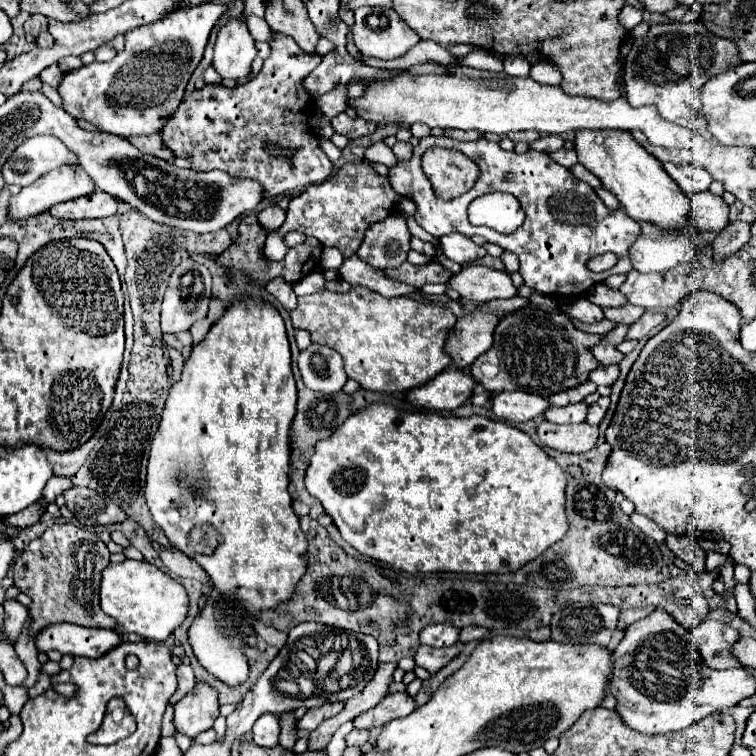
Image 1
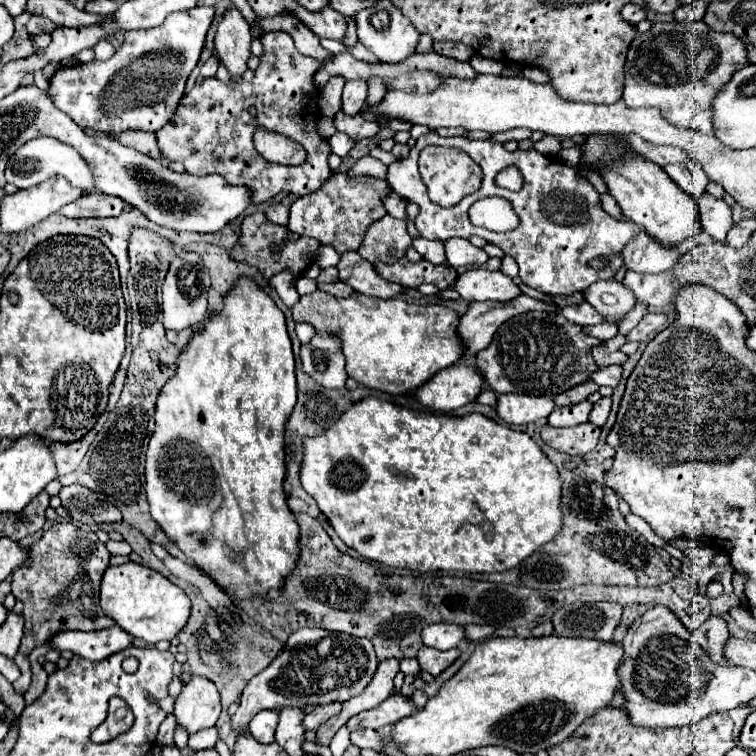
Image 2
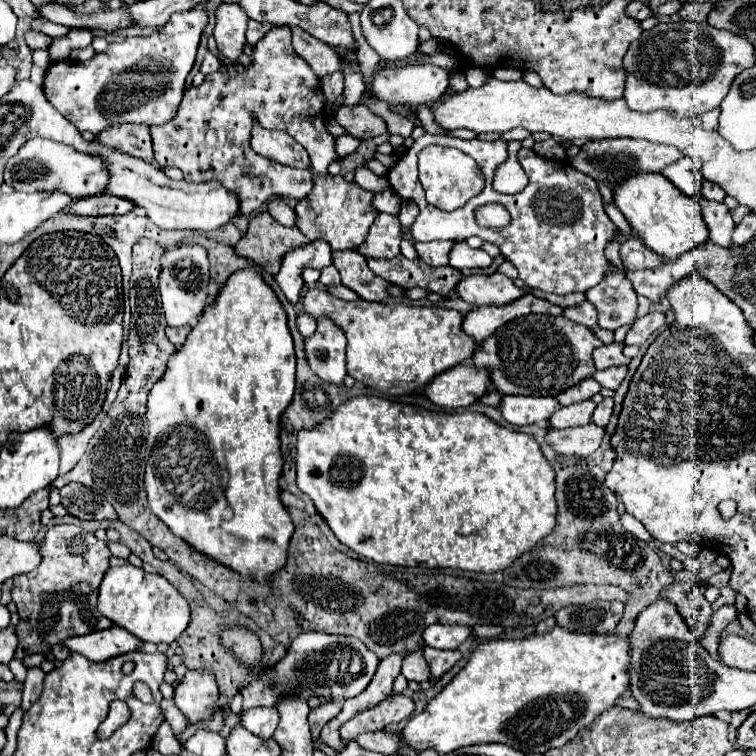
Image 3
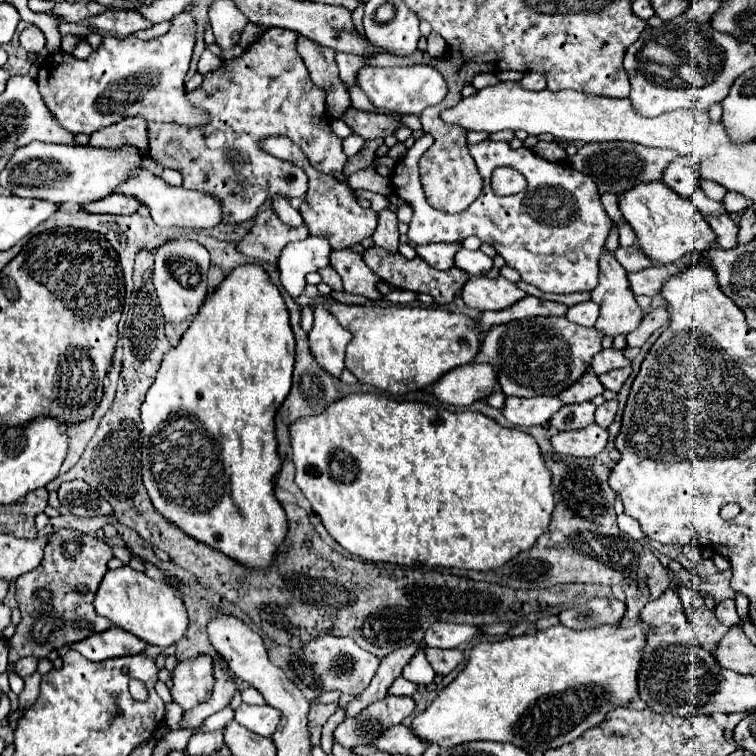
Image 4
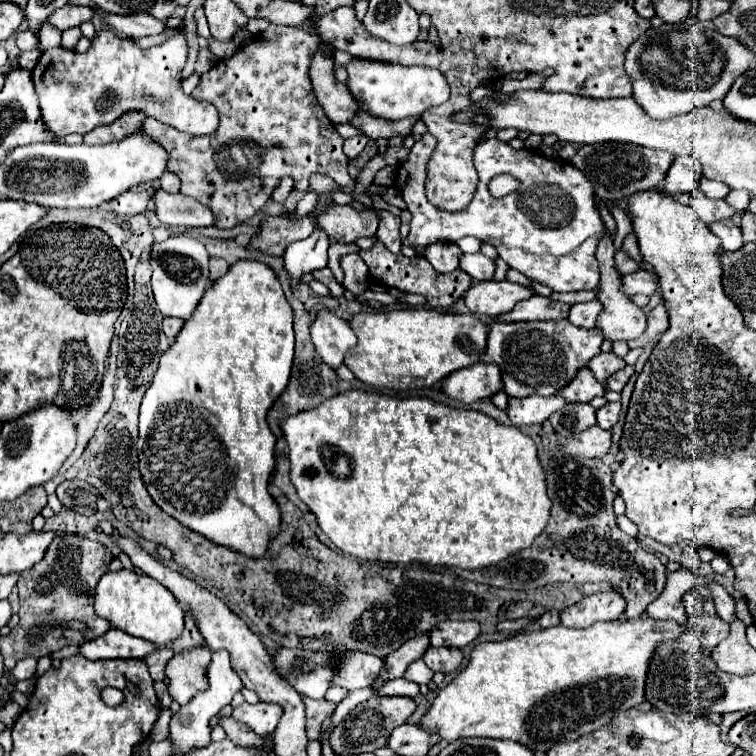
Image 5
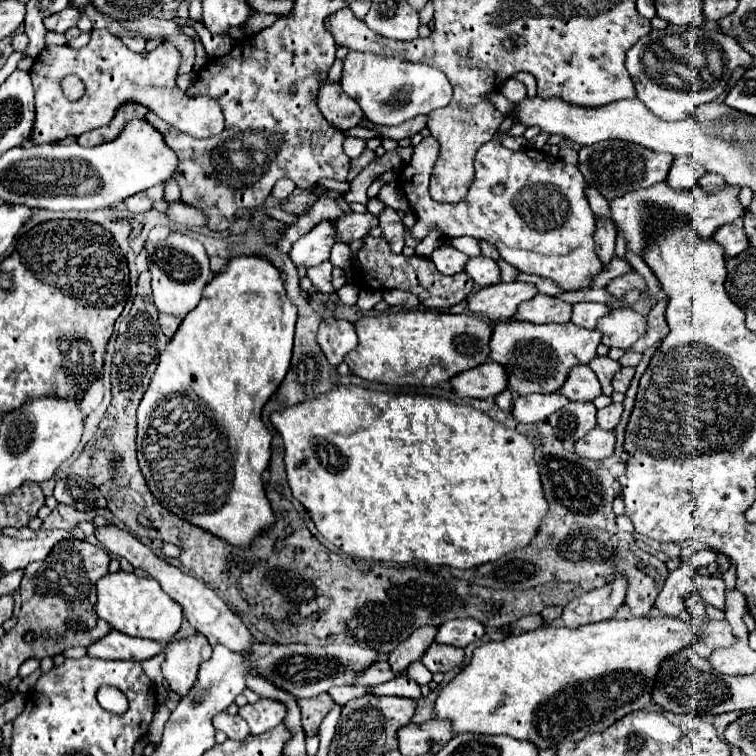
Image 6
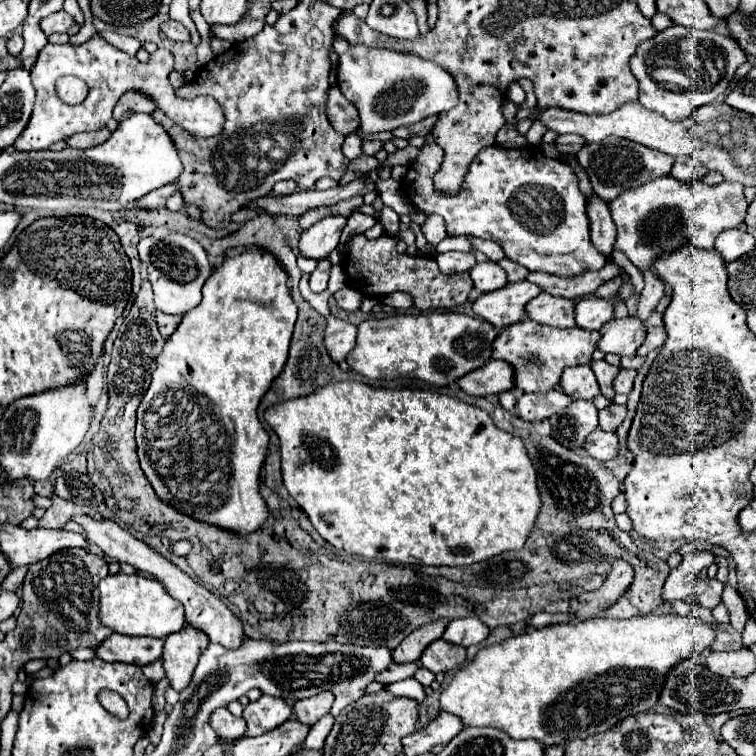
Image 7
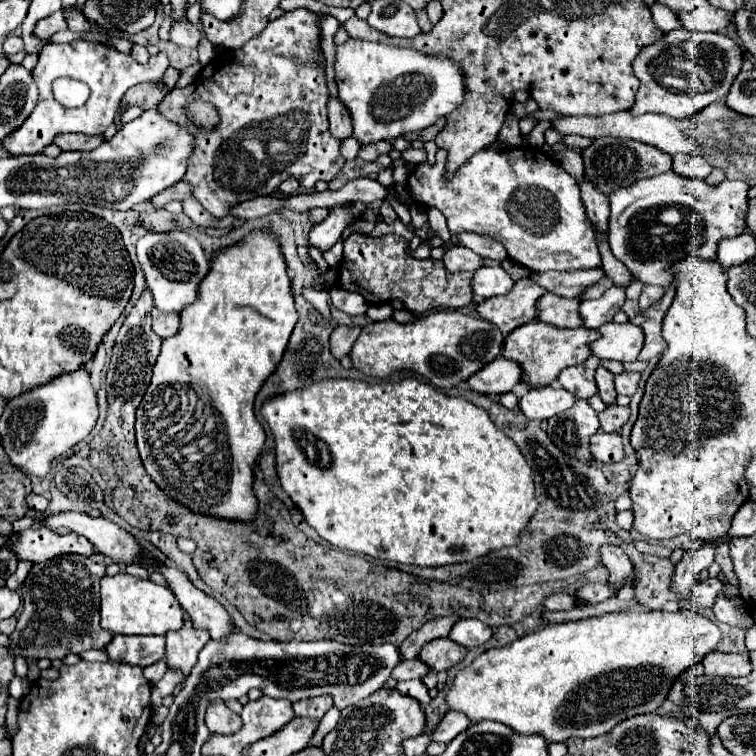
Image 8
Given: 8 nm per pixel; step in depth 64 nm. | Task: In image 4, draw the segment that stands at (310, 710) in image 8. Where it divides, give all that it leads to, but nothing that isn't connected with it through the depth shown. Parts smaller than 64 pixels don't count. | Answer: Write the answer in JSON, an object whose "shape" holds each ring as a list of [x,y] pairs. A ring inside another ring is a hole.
{"shape":[[[310,702],[310,712],[308,712],[308,728],[310,728],[310,740],[312,744],[320,744],[320,730],[324,722],[336,712],[336,704],[320,704],[320,702]]]}

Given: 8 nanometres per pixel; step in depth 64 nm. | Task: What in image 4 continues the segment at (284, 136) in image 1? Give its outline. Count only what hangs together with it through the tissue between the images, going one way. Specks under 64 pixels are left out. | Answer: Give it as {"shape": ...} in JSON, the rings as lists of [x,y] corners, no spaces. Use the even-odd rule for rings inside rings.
{"shape":[[[268,28],[258,38],[258,42],[254,42],[240,58],[228,60],[226,68],[222,64],[218,70],[208,72],[204,76],[204,82],[188,94],[192,104],[204,106],[210,112],[210,124],[206,128],[184,128],[176,124],[148,122],[148,144],[156,162],[162,168],[178,170],[184,178],[184,184],[182,184],[184,188],[208,192],[214,198],[218,198],[222,204],[224,224],[242,224],[250,220],[252,216],[256,216],[264,200],[272,198],[274,194],[304,196],[308,190],[306,172],[294,162],[280,160],[272,154],[266,154],[260,148],[260,140],[270,136],[290,138],[294,144],[302,146],[310,164],[324,174],[342,172],[348,160],[348,156],[342,150],[342,138],[338,138],[330,128],[330,120],[324,108],[324,92],[312,84],[308,70],[304,66],[304,60],[298,54],[296,42],[298,42],[296,32],[286,28]]]}

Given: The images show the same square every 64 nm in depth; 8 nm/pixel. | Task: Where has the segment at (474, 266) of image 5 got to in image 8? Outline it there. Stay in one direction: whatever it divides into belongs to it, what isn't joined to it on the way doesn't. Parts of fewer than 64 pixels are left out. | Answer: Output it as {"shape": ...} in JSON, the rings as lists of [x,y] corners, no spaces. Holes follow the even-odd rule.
{"shape":[[[482,266],[480,270],[474,272],[472,278],[472,288],[478,300],[506,294],[508,290],[512,290],[512,286],[514,280],[500,266]]]}

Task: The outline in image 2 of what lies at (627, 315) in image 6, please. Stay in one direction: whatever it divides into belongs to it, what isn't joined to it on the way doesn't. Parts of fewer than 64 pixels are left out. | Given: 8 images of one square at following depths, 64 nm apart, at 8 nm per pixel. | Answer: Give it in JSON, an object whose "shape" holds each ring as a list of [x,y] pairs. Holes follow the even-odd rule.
{"shape":[[[616,278],[592,284],[584,292],[584,300],[604,316],[604,322],[610,324],[618,324],[636,304],[636,296],[632,296],[632,292],[628,292],[628,288]]]}

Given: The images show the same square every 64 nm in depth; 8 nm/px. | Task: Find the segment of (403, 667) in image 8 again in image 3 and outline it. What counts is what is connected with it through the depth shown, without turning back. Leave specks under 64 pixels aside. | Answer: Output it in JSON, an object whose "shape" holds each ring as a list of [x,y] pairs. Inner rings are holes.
{"shape":[[[306,632],[300,634],[292,644],[284,660],[280,660],[272,672],[264,674],[260,680],[250,682],[246,688],[242,688],[242,698],[244,704],[242,708],[254,708],[254,706],[274,706],[278,694],[294,694],[302,698],[310,696],[324,696],[324,698],[334,698],[334,700],[348,700],[358,696],[372,680],[376,668],[378,668],[378,656],[374,652],[366,650],[366,646],[352,638],[352,636],[334,636],[334,634],[324,634],[324,632]],[[352,654],[360,656],[360,664],[356,666],[350,658]]]}

